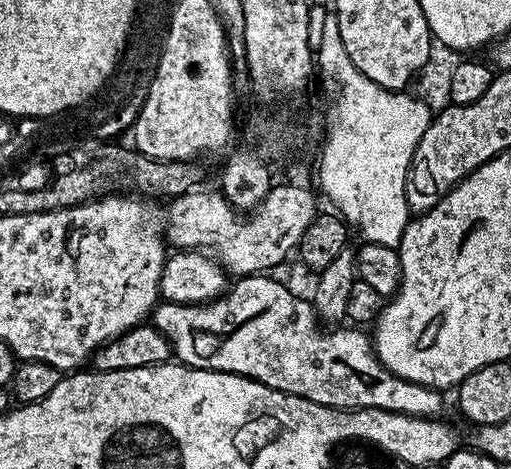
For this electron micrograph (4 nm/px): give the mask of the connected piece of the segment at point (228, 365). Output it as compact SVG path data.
M243 275L236 281L239 282L235 286L232 284L219 297L207 302L207 304L183 304L181 302L163 301L156 305L153 314L153 326L157 331L161 331L161 335L165 335L165 339L171 344L172 354L182 364L189 365L192 369L212 369L214 373L232 373L233 375L248 377L265 387L273 387L277 391L285 391L289 395L297 395L301 399L309 399L313 403L321 403L325 407L333 407L334 409L384 409L394 413L404 413L410 417L429 417L432 419L438 418L442 414L439 412L443 409L444 394L440 390L430 389L424 385L418 385L393 375L393 371L389 371L379 362L379 356L375 354L372 338L368 334L366 337L362 333L364 331L362 328L349 327L351 329L339 329L343 327L324 327L317 320L315 306L308 298L306 301L303 297L294 297L281 282L274 281L271 275Z

